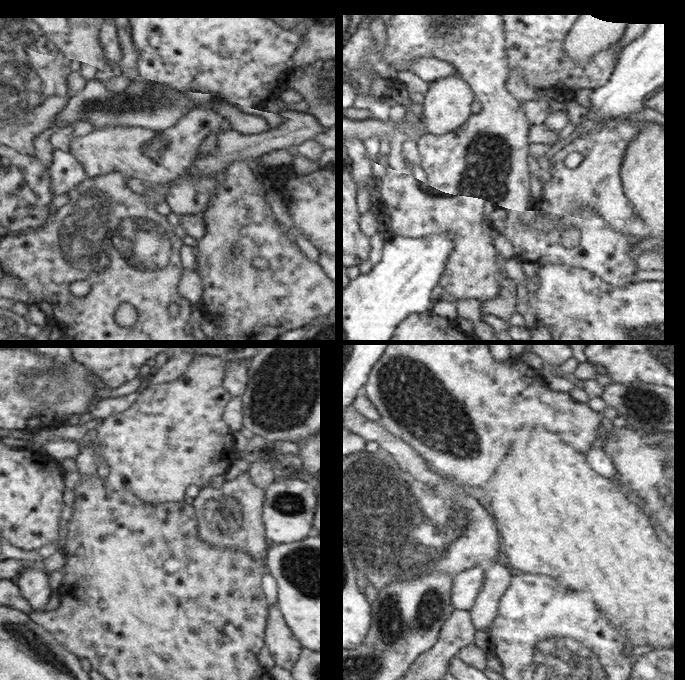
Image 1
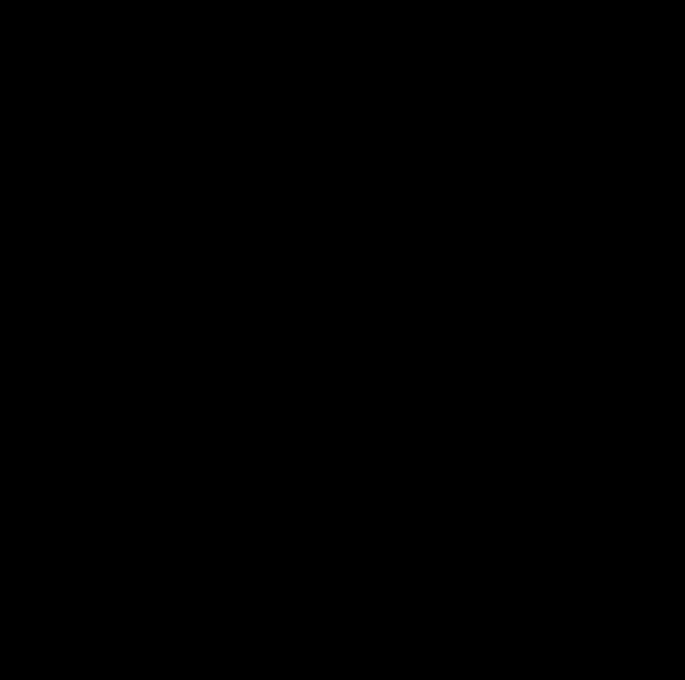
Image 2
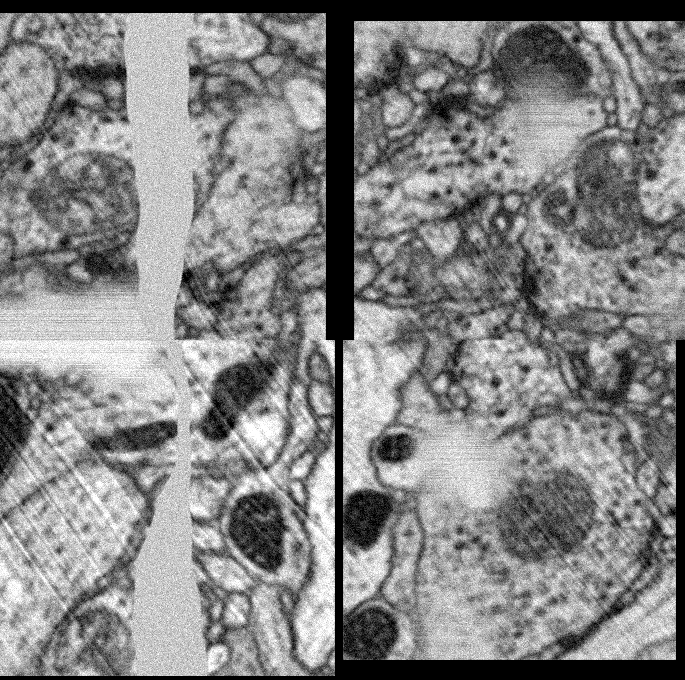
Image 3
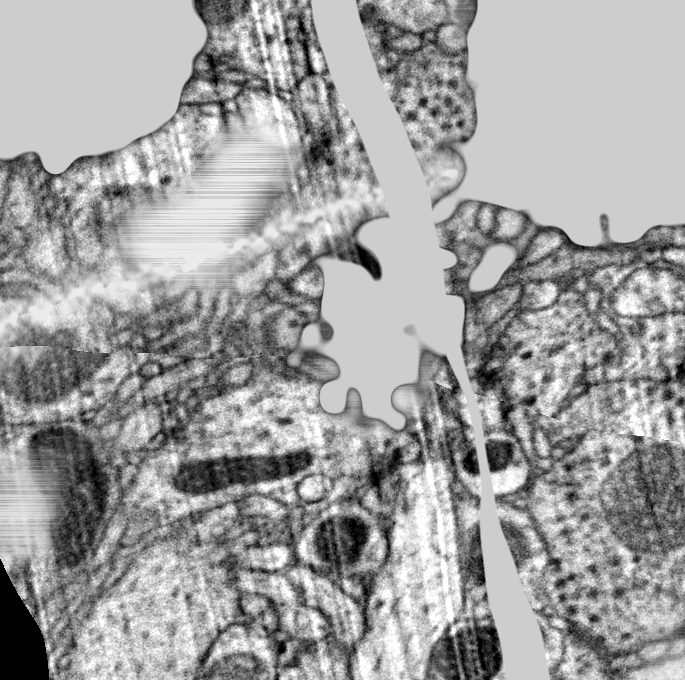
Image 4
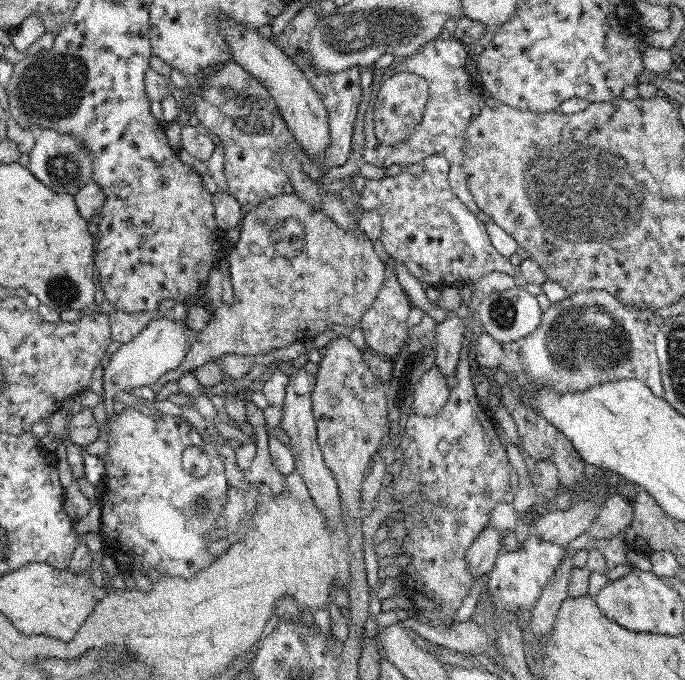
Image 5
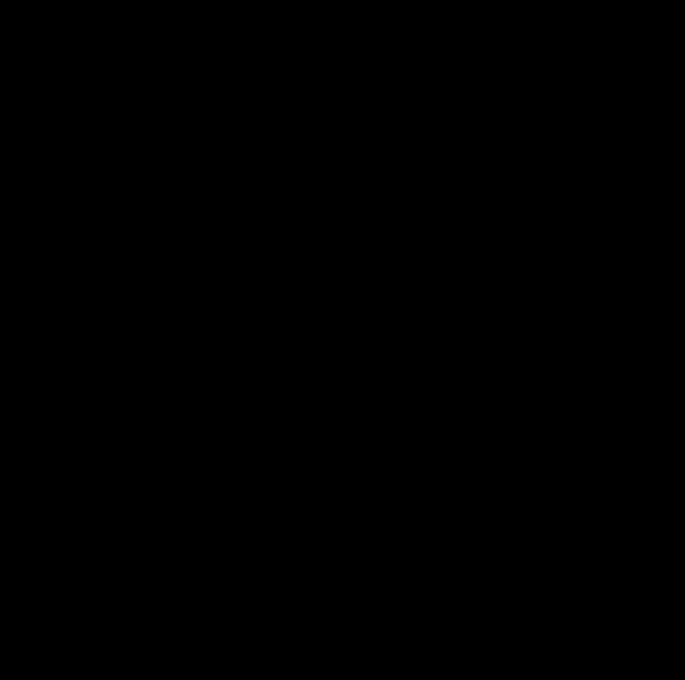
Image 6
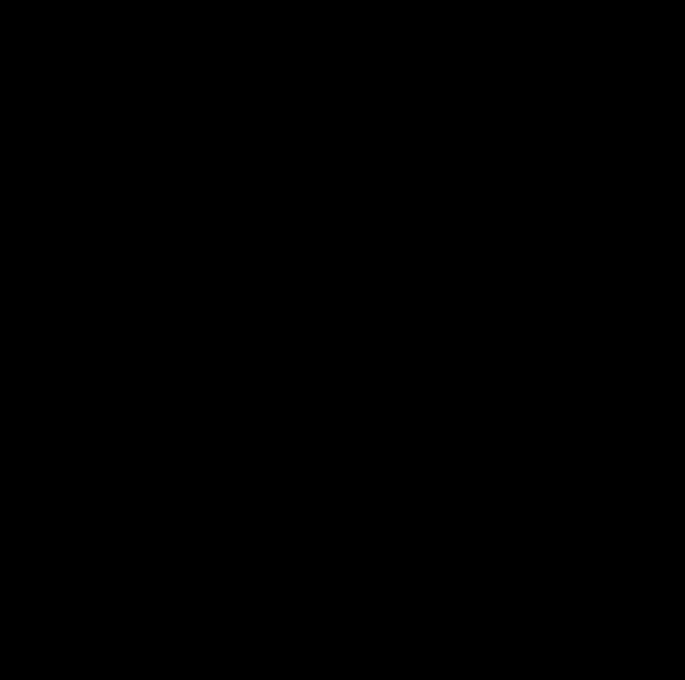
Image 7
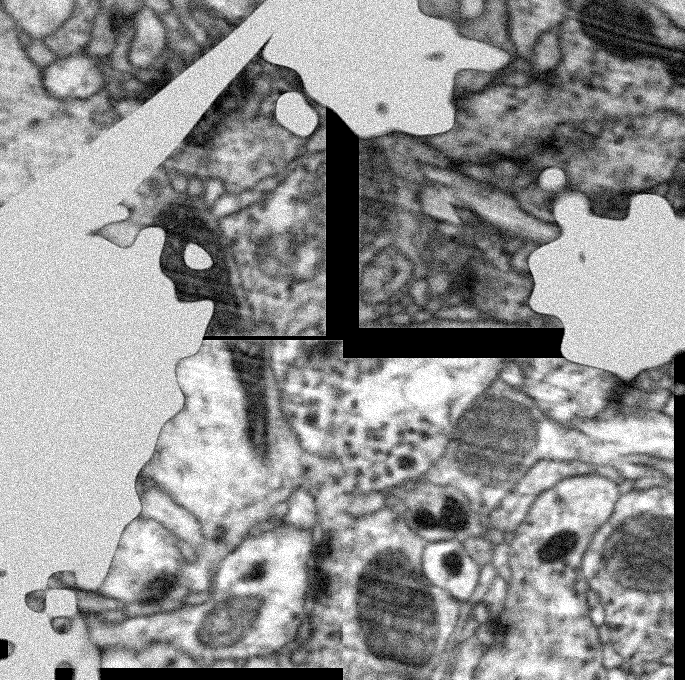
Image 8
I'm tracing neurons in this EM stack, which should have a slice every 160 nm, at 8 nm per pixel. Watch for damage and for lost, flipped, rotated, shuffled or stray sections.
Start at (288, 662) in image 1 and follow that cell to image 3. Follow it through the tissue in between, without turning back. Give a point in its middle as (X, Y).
(401, 589)

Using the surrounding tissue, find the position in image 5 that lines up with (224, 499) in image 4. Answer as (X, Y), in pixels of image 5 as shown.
(476, 572)

